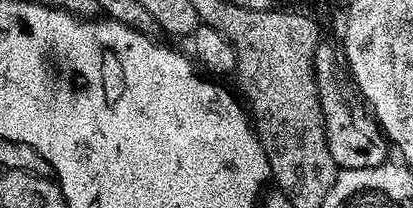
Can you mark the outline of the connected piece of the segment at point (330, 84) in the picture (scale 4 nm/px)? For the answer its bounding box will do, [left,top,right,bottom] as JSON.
[313,42,391,170]

